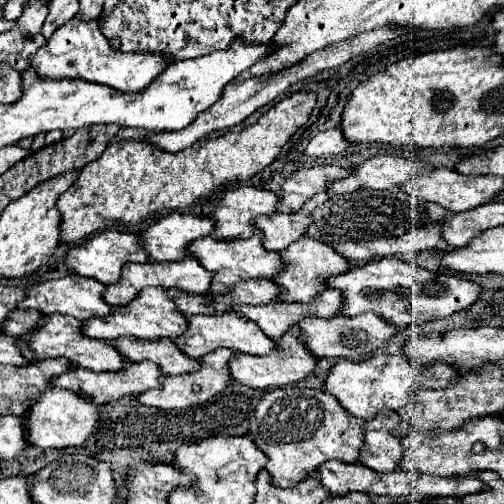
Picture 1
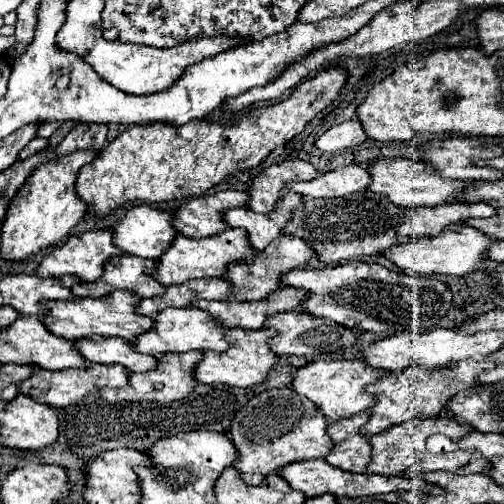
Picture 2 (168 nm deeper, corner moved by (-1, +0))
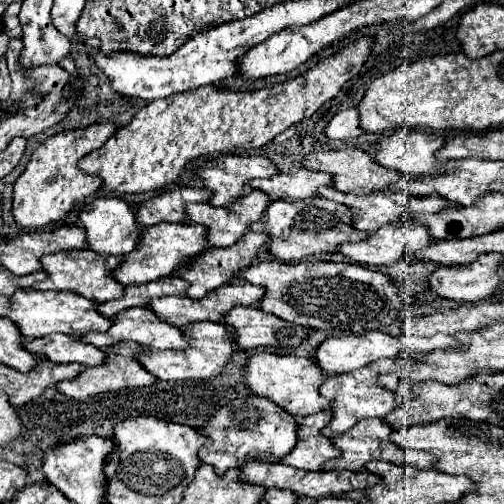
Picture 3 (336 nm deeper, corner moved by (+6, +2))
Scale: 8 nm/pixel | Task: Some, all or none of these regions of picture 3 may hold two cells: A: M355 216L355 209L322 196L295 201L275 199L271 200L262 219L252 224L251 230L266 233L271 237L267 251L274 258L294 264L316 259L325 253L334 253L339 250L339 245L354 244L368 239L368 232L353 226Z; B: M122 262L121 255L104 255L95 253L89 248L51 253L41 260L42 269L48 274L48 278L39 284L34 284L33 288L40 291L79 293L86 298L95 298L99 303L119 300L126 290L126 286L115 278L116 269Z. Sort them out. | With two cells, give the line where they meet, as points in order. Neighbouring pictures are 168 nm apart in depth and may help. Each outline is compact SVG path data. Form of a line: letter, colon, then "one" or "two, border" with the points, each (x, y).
A: one
B: one

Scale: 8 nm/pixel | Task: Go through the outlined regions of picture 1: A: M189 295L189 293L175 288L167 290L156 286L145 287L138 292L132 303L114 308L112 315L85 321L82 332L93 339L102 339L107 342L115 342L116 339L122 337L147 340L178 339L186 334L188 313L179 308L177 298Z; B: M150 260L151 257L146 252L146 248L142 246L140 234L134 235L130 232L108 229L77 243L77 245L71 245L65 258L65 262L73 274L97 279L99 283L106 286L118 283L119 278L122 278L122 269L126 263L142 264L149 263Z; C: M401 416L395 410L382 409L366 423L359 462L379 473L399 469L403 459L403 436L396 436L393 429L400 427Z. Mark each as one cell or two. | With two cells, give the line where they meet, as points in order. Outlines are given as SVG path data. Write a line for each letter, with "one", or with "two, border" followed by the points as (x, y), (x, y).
A: one
B: one
C: one

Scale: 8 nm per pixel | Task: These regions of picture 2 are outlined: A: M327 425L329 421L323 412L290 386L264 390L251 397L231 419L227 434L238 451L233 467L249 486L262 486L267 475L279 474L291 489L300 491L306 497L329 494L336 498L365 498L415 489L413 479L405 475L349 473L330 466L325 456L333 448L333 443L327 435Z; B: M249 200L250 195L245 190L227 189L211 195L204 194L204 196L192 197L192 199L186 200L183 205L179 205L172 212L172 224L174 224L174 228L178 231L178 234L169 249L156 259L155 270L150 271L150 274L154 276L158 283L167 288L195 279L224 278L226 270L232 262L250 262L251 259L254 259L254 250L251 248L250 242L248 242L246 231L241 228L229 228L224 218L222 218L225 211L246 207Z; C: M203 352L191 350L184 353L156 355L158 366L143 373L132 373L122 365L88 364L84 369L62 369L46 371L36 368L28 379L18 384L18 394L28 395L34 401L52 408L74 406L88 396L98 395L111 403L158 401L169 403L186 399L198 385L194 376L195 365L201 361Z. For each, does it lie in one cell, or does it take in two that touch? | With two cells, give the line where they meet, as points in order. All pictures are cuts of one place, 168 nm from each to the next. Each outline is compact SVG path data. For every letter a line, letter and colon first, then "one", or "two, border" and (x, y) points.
A: two, border (324, 458), (308, 458), (289, 462), (283, 465), (277, 473)
B: two, border (229, 228), (222, 233), (198, 238), (178, 234)
C: two, border (130, 372), (128, 381), (124, 386), (102, 387), (97, 394)

